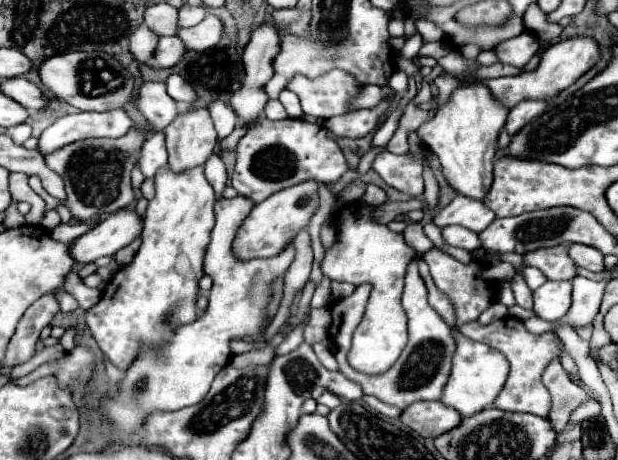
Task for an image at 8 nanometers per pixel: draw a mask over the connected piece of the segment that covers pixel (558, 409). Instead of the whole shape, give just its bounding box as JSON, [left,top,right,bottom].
[542,361,592,429]

